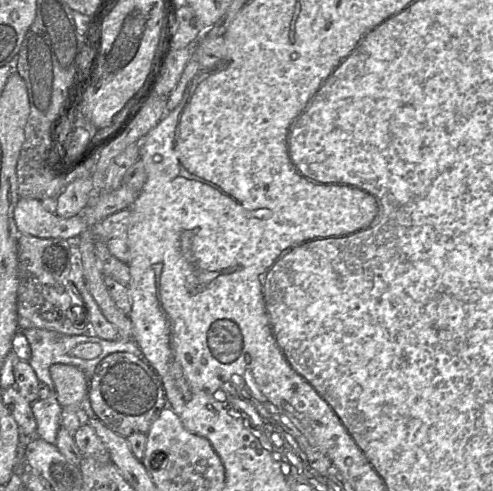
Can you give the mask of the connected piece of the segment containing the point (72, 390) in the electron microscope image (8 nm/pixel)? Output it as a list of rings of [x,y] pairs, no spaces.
[[[53,364],[49,367],[51,379],[55,386],[56,398],[62,407],[82,407],[82,402],[88,396],[89,380],[84,372],[76,366],[68,364]]]

